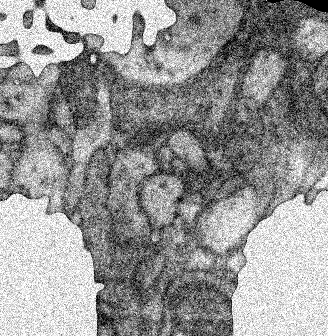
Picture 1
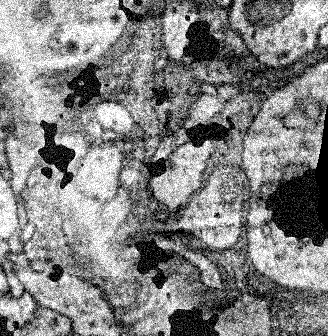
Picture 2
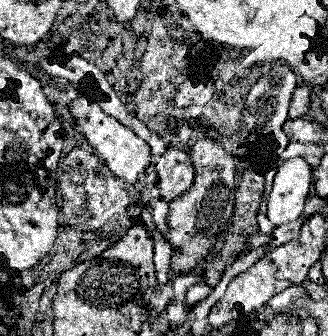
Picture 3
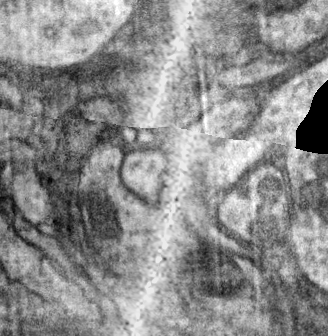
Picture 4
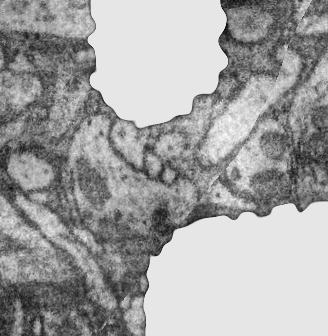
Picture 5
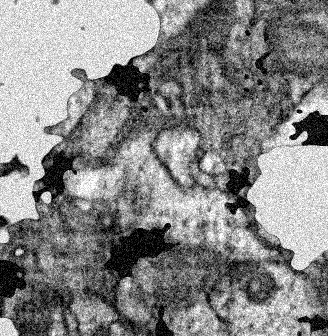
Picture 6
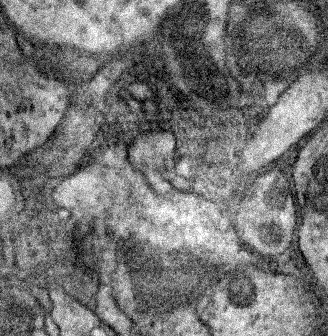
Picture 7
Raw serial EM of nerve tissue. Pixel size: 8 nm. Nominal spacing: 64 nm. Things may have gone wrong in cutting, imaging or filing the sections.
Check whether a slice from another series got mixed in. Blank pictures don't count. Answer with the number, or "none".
none

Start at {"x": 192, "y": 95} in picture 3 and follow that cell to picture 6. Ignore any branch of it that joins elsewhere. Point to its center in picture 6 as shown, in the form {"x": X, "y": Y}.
{"x": 170, "y": 89}

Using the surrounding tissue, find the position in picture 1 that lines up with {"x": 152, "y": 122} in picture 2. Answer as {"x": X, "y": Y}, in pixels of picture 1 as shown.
{"x": 222, "y": 158}

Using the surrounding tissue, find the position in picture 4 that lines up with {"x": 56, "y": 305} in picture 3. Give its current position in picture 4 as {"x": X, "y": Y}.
{"x": 259, "y": 293}

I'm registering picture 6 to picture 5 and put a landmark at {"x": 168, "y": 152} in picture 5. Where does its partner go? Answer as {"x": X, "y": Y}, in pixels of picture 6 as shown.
{"x": 214, "y": 168}

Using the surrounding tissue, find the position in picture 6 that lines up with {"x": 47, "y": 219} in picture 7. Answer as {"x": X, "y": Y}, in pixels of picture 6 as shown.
{"x": 69, "y": 211}

